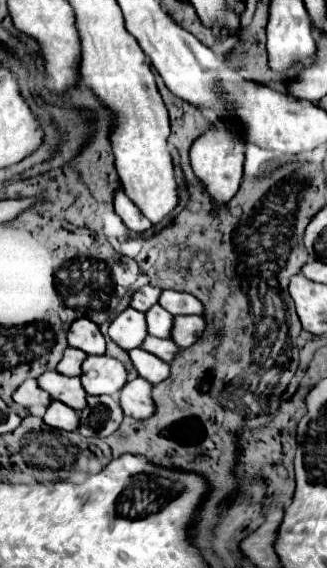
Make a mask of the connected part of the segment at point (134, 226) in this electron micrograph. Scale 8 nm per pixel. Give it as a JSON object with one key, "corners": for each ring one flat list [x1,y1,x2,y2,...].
{"corners":[[119,186,119,190,115,190,115,198,113,198,113,204,115,204,115,212,121,216,123,224,133,230,133,232,145,232,151,228,151,222,141,214,141,210,127,198,123,186]]}

